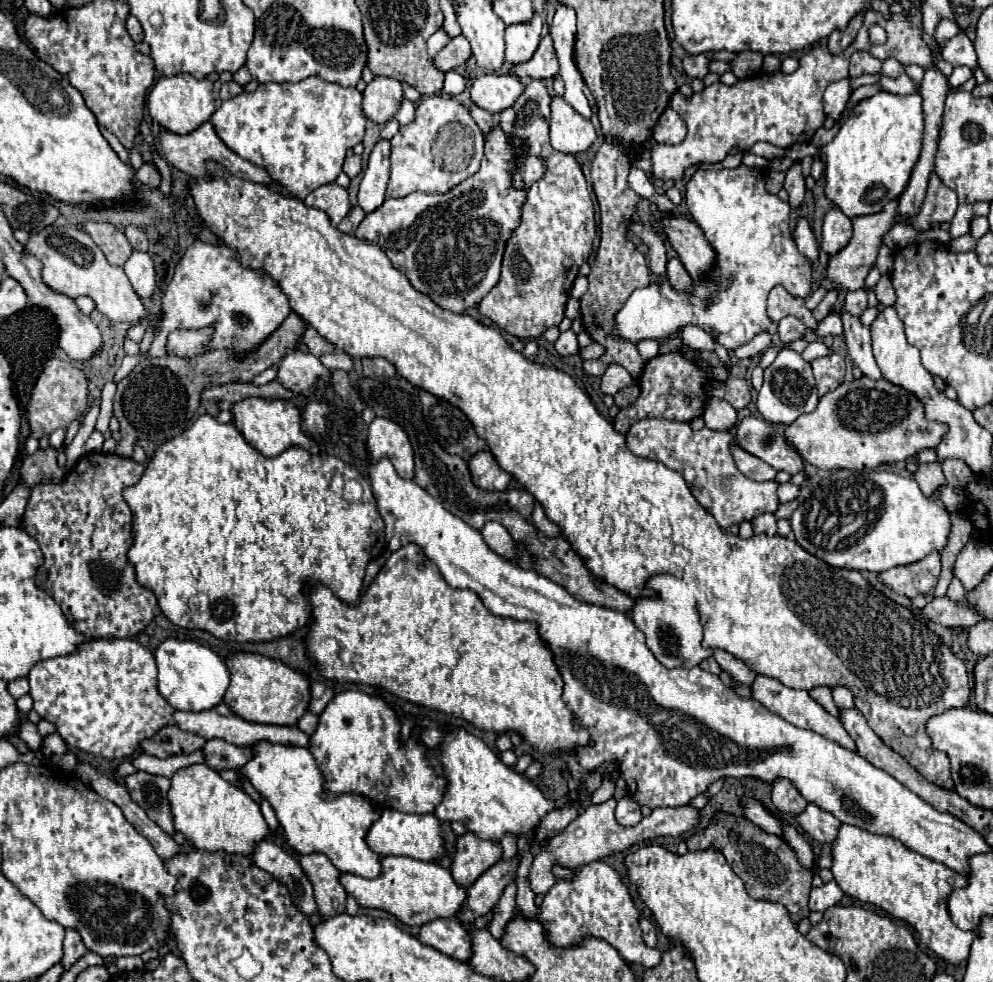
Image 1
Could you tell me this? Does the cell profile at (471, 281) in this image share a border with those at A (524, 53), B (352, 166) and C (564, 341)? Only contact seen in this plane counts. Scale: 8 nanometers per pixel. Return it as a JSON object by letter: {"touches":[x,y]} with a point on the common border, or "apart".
{"A":"apart","B":"apart","C":"apart"}

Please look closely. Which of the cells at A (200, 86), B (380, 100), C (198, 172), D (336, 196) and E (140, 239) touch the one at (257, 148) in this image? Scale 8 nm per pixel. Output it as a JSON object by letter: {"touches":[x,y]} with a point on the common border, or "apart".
{"A":{"touches":[215,111]},"B":{"touches":[361,109]},"C":{"touches":[238,154]},"D":{"touches":[317,187]},"E":"apart"}

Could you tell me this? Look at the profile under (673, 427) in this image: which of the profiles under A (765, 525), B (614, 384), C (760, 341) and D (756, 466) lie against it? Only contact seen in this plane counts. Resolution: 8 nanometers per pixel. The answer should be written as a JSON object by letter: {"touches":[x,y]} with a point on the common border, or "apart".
{"A":{"touches":[761,513]},"B":"apart","C":"apart","D":{"touches":[742,472]}}

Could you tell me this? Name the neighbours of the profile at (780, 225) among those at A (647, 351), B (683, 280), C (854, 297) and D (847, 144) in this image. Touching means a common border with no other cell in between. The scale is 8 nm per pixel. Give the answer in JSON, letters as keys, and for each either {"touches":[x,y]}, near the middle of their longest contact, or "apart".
{"A":{"touches":[648,339]},"B":{"touches":[681,291]},"C":"apart","D":"apart"}

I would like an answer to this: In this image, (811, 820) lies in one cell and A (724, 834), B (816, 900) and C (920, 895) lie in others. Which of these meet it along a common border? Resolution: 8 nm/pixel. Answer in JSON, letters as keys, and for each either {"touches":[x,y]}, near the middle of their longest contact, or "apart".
{"A":"apart","B":"apart","C":{"touches":[837,834]}}

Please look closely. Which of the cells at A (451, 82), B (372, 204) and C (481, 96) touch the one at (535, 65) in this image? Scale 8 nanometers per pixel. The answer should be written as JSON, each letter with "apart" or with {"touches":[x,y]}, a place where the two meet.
{"A":"apart","B":"apart","C":{"touches":[518,77]}}

